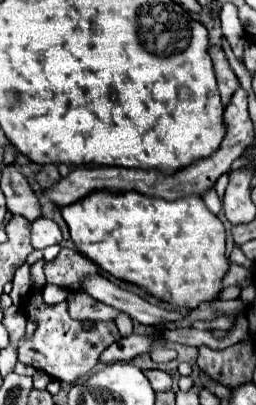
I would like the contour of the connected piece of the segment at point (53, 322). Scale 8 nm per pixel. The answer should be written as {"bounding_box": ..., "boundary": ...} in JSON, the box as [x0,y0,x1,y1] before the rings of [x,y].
{"bounding_box":[18,258,120,382],"boundary":[[[44,258],[38,260],[36,264],[30,266],[30,280],[32,280],[32,286],[30,286],[30,294],[28,294],[28,300],[26,300],[26,318],[30,322],[36,324],[36,332],[34,332],[34,338],[30,342],[20,342],[18,344],[18,360],[24,362],[24,364],[30,364],[34,366],[36,370],[42,370],[46,372],[48,376],[52,378],[58,378],[60,382],[76,382],[78,378],[86,376],[96,364],[98,364],[98,356],[104,352],[104,348],[108,348],[112,342],[116,342],[120,338],[118,330],[116,330],[116,324],[114,322],[98,322],[92,326],[92,330],[84,330],[80,322],[72,320],[68,316],[68,310],[66,310],[66,304],[56,304],[56,306],[50,306],[42,300],[42,288],[44,288]]]}

